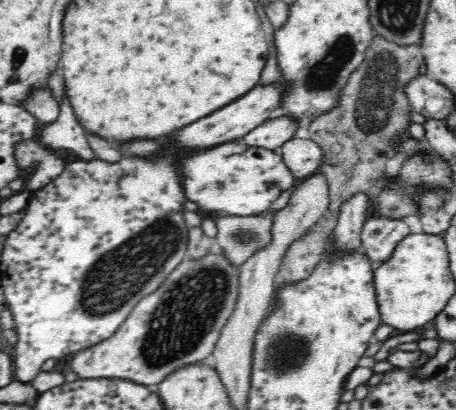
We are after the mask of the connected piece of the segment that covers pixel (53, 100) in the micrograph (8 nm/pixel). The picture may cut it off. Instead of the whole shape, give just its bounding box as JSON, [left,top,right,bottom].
[18,84,60,124]

